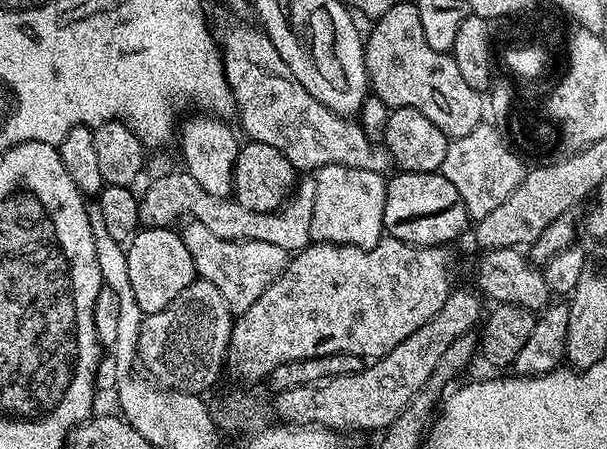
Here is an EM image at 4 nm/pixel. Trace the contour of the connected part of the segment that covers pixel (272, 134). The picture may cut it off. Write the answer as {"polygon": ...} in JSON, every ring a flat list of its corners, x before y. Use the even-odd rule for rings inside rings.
{"polygon":[[220,18,214,22,214,37,220,47,220,59,224,62,234,114,240,117,239,129,244,129,253,142,278,148,297,172,315,172,324,166,338,164,387,175,394,166,388,149,371,142,359,121,336,114,326,108,326,104,314,100,314,96,294,80,294,72,286,68,286,60,278,56,263,29,255,29,251,30,236,18]]}

